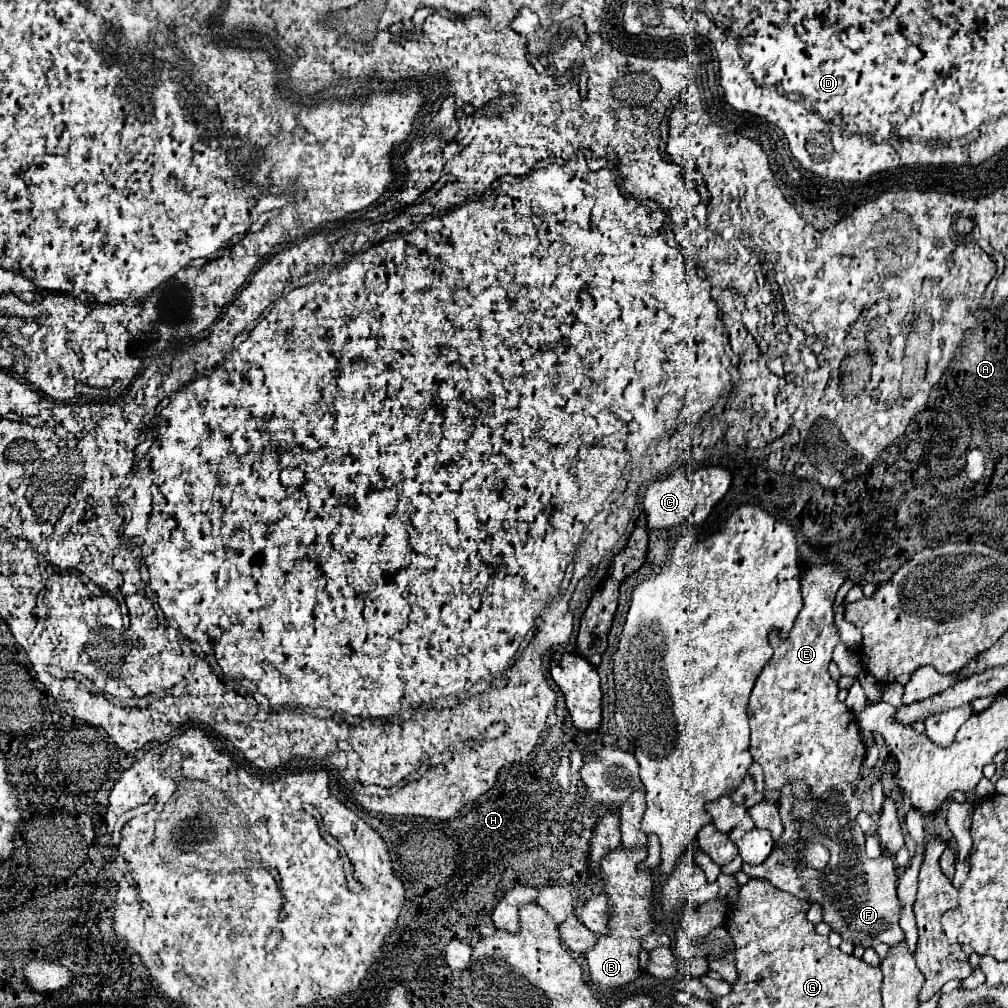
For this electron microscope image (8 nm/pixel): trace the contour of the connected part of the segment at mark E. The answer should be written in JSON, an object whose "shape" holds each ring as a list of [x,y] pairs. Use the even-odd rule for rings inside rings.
{"shape":[[[832,564],[806,570],[802,576],[804,608],[800,610],[798,620],[788,634],[788,640],[780,640],[776,634],[770,636],[774,654],[762,668],[748,704],[752,738],[750,754],[754,762],[762,766],[768,790],[780,792],[792,782],[804,782],[810,786],[810,794],[818,798],[840,784],[854,784],[862,778],[866,746],[854,714],[848,712],[846,704],[838,702],[838,684],[828,674],[832,650],[838,644],[832,604],[844,580],[846,574]],[[782,706],[810,708],[794,714],[786,712],[782,716]],[[790,716],[796,718],[790,720]]]}

